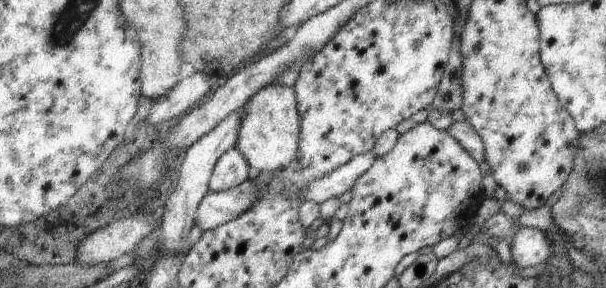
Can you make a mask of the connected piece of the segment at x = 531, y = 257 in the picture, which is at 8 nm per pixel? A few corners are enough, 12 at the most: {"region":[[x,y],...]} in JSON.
{"region":[[521,227],[507,240],[519,269],[546,264],[550,244],[543,232]]}

